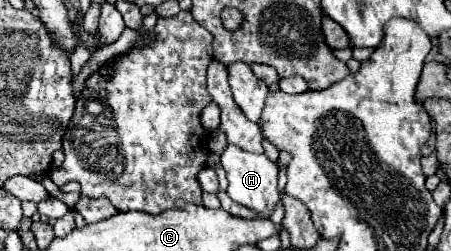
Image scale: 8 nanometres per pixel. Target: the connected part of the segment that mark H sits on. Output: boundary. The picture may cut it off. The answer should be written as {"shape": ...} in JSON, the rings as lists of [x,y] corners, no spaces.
{"shape":[[[228,143],[226,149],[222,151],[222,167],[228,177],[228,195],[236,201],[242,203],[254,211],[258,211],[262,217],[268,217],[274,205],[280,201],[276,183],[278,183],[278,167],[274,161],[270,161],[266,155],[252,155],[246,153],[244,149]]]}

